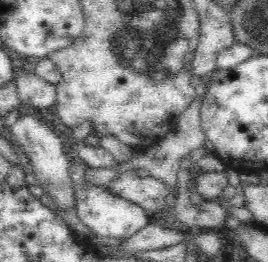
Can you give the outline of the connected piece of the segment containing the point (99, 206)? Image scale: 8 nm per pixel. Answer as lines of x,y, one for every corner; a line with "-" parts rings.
72,158
69,168
67,168
67,175
74,182
74,203
77,207
78,217
95,235
125,240
152,221
153,218
148,216
141,206
110,194
105,187
87,185
83,179
87,167
85,163

